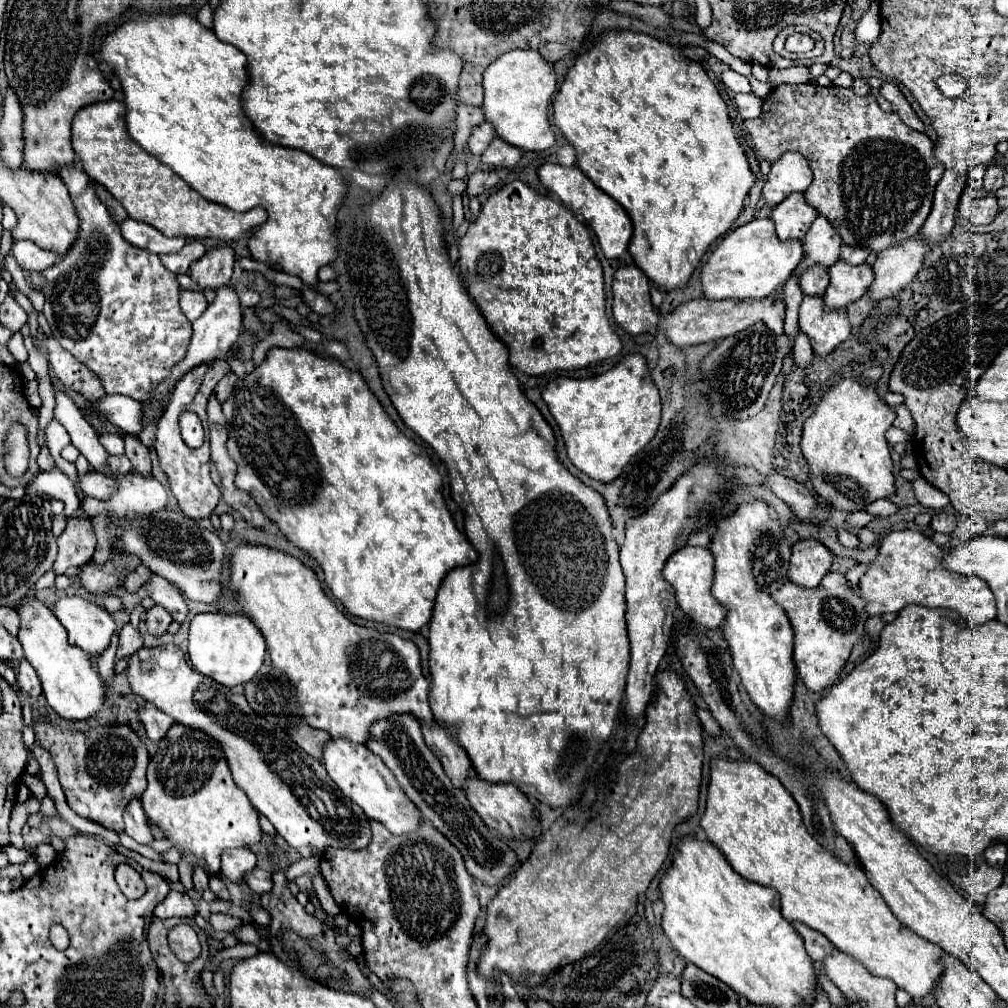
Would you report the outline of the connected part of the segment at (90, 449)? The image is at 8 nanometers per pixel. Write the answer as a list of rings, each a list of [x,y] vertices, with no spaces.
[[[54,389],[54,395],[56,395],[54,417],[66,427],[66,431],[72,439],[72,445],[80,449],[80,453],[90,461],[92,469],[108,473],[108,469],[104,467],[108,453],[100,445],[94,427],[84,419],[80,409],[74,405],[74,401],[66,393]]]

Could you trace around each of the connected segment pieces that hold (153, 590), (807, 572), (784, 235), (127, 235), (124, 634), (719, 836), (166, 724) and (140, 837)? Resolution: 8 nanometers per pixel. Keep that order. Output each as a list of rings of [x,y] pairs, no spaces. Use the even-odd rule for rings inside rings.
[[[152,573],[146,583],[144,583],[144,589],[148,593],[148,597],[156,603],[156,605],[162,605],[174,621],[182,623],[188,615],[188,607],[184,607],[184,597],[180,595],[180,591],[168,583],[164,577]]]
[[[804,539],[792,545],[790,581],[800,587],[818,587],[832,567],[834,555],[816,539]]]
[[[800,193],[786,197],[786,201],[774,207],[770,213],[780,241],[802,239],[816,217],[818,213],[814,213],[814,209],[810,209],[810,205],[804,203],[804,195]]]
[[[124,219],[120,223],[120,231],[122,231],[122,237],[130,245],[140,247],[140,249],[144,249],[148,253],[154,253],[154,255],[178,253],[186,245],[186,239],[164,237],[158,229],[150,227],[148,223],[138,223],[134,219]]]
[[[124,623],[118,635],[120,635],[120,645],[116,651],[116,659],[124,659],[126,655],[130,655],[142,647],[142,637],[140,637],[138,629],[132,627],[132,623]]]
[[[712,759],[712,777],[708,783],[706,811],[700,819],[700,825],[706,831],[706,839],[726,855],[736,873],[740,873],[744,879],[750,879],[752,883],[774,887],[780,893],[782,915],[790,923],[800,921],[810,929],[820,931],[832,941],[836,949],[860,961],[876,977],[892,979],[900,989],[906,989],[914,999],[928,995],[936,987],[936,981],[942,973],[942,967],[938,965],[942,949],[918,937],[912,929],[902,925],[894,917],[890,907],[884,903],[882,895],[878,895],[878,891],[870,885],[860,867],[840,863],[830,853],[826,853],[814,841],[814,837],[808,835],[796,801],[774,775],[762,769],[762,765],[744,759]]]
[[[146,703],[144,709],[140,711],[140,719],[146,725],[146,733],[148,733],[150,741],[154,741],[154,743],[158,743],[160,739],[164,739],[166,733],[168,733],[168,729],[174,723],[166,713],[154,709],[154,705],[150,705],[150,703]]]
[[[134,799],[134,801],[130,801],[130,803],[126,805],[126,809],[124,809],[124,823],[126,823],[126,829],[124,829],[124,831],[126,831],[134,841],[138,841],[138,843],[142,843],[142,845],[148,845],[148,843],[154,839],[148,823],[146,823],[146,817],[144,817],[144,813],[142,813],[140,799]]]

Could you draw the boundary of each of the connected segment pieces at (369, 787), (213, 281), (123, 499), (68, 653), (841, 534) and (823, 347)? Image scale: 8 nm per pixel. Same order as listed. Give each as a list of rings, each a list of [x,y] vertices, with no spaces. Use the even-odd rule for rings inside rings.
[[[332,737],[322,745],[322,765],[326,767],[328,777],[338,785],[338,789],[356,805],[360,805],[370,819],[384,823],[390,833],[402,835],[418,829],[422,813],[404,795],[382,759],[370,753],[364,745],[354,745],[350,739],[344,737]]]
[[[212,247],[206,257],[198,259],[190,267],[192,281],[200,287],[200,291],[212,289],[218,291],[220,287],[228,285],[234,269],[234,251],[230,247]]]
[[[130,471],[126,475],[114,475],[114,479],[122,481],[122,489],[118,489],[110,501],[84,501],[88,517],[102,513],[118,513],[118,517],[126,513],[150,515],[164,509],[166,491],[154,477],[138,477],[138,473]]]
[[[24,597],[16,605],[16,613],[20,617],[18,641],[24,647],[26,661],[34,667],[34,671],[42,681],[42,691],[48,699],[48,705],[58,715],[76,721],[96,715],[96,711],[102,707],[104,701],[104,687],[96,669],[90,663],[90,657],[76,645],[68,643],[66,629],[40,599]]]
[[[836,529],[836,533],[838,533],[838,541],[840,541],[844,547],[848,547],[848,549],[858,547],[858,537],[852,535],[848,529]]]
[[[804,297],[798,323],[800,331],[810,337],[812,349],[818,357],[828,357],[850,337],[852,331],[846,311],[826,313],[826,309],[822,309],[822,297]]]

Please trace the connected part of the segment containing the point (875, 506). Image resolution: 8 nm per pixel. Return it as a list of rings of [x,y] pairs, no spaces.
[[[883,498],[868,504],[864,510],[876,517],[887,517],[898,511],[899,507],[890,500]]]

